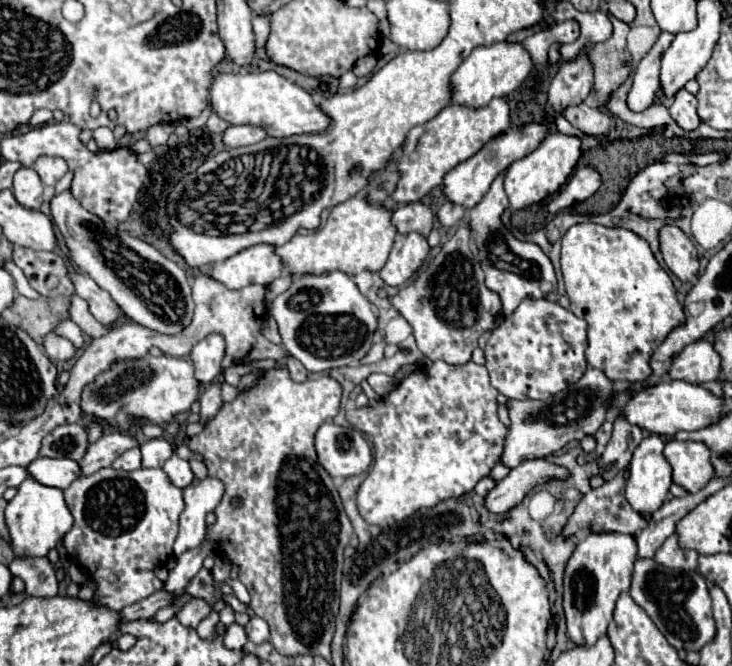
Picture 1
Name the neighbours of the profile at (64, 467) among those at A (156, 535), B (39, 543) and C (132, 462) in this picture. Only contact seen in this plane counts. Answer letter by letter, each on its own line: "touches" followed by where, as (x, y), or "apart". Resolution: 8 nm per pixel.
A: touches (71, 483)
B: touches (45, 485)
C: apart

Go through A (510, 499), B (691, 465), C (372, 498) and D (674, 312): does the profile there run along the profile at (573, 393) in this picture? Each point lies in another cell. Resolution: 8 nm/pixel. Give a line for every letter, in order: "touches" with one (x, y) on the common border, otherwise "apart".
A: touches (525, 460)
B: apart
C: touches (503, 445)
D: touches (602, 371)

